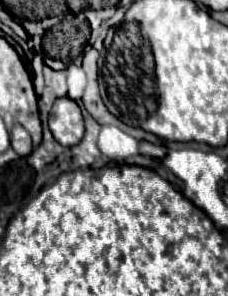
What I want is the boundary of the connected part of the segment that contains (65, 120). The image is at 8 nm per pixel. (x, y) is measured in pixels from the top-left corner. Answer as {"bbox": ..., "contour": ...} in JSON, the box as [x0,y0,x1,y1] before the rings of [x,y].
{"bbox":[49,98,83,146],"contour":[[[59,98],[49,112],[49,130],[63,146],[77,146],[83,138],[81,108],[71,98]]]}

